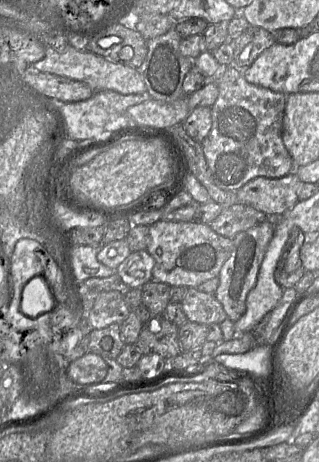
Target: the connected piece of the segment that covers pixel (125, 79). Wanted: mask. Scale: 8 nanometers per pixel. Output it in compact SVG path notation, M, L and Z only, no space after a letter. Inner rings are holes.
M68 44L65 48L45 47L42 60L31 64L40 72L64 76L87 84L97 91L113 90L123 95L139 94L146 91L145 83L139 72L132 67L113 62L89 51L78 51Z

